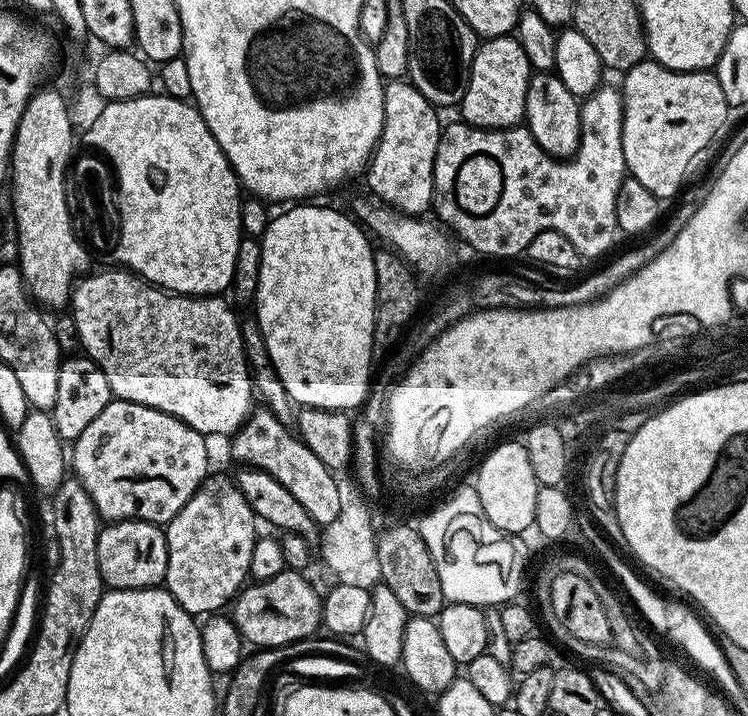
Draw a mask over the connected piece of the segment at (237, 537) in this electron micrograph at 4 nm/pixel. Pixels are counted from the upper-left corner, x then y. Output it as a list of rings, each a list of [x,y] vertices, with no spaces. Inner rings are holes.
[[[209,474],[186,506],[166,525],[168,565],[164,584],[192,617],[219,613],[223,609],[220,607],[241,591],[250,576],[250,554],[254,554],[258,539],[256,524],[258,517],[250,510],[246,498],[242,498],[235,479],[231,475]]]

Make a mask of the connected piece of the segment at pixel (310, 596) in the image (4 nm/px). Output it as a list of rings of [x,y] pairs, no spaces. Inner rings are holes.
[[[285,570],[269,580],[249,583],[235,597],[230,615],[249,645],[256,644],[252,646],[257,649],[281,648],[283,644],[292,644],[295,640],[306,640],[317,635],[316,627],[319,629],[322,624],[322,596],[319,591],[316,593],[312,589],[311,582],[304,575],[300,570]]]

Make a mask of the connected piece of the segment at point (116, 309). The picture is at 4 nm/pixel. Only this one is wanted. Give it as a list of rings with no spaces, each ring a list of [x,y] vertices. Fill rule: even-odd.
[[[115,267],[81,277],[70,301],[79,345],[106,375],[113,397],[162,410],[203,432],[205,437],[231,437],[254,411],[253,373],[244,354],[241,317],[223,300],[223,295],[181,296],[165,292],[134,272]]]

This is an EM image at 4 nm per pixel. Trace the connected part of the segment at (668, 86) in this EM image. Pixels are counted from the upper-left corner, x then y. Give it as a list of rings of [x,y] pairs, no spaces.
[[[651,58],[644,59],[640,64],[636,64],[626,73],[623,73],[622,91],[624,94],[624,117],[622,118],[622,154],[626,158],[626,166],[628,167],[627,175],[633,180],[642,182],[642,186],[646,186],[646,190],[650,190],[650,194],[654,194],[656,199],[661,202],[667,202],[676,191],[684,184],[684,175],[688,172],[688,167],[692,164],[692,159],[715,138],[720,132],[720,127],[728,120],[728,112],[730,105],[726,102],[726,94],[722,94],[722,86],[718,82],[718,78],[711,71],[703,72],[675,72],[666,66],[657,64]]]

